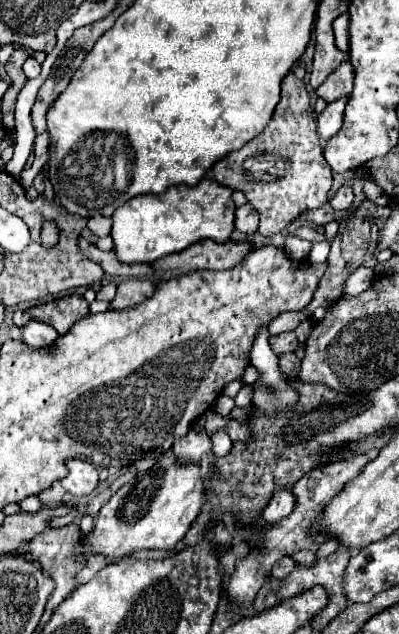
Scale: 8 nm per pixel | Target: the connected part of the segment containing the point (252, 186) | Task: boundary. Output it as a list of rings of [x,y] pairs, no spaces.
[[[293,74],[283,78],[281,102],[277,104],[269,126],[261,136],[221,158],[213,166],[211,176],[219,184],[229,186],[231,190],[241,190],[247,196],[249,204],[259,212],[259,234],[263,236],[283,232],[301,212],[319,208],[327,202],[333,172],[323,158],[315,114],[303,80]]]

